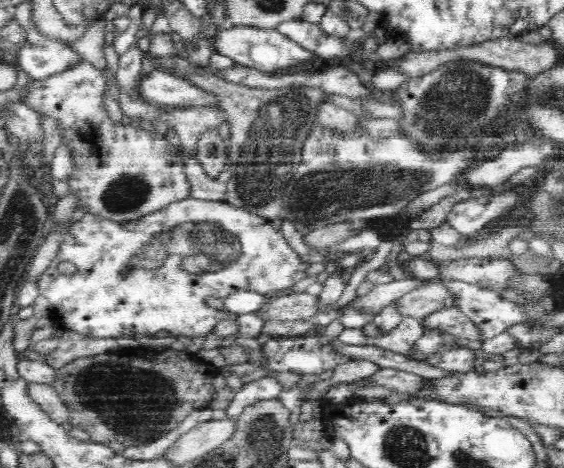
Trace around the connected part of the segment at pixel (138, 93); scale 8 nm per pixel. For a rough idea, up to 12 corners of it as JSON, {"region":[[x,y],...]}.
{"region":[[137,42],[119,56],[116,84],[133,101],[151,105]]}

